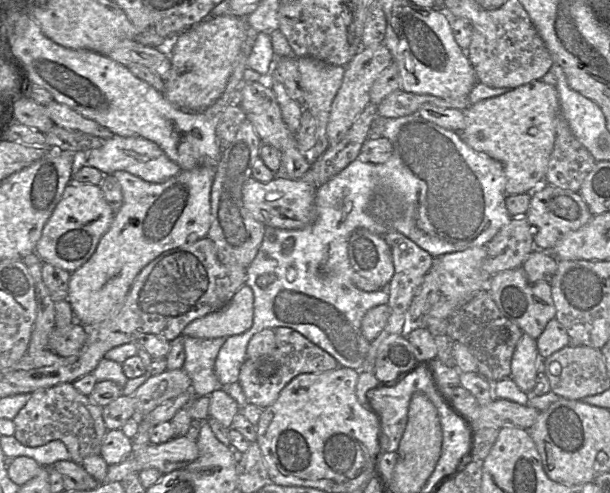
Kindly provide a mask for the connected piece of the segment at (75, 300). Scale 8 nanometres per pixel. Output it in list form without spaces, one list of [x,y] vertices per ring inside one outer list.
[[[201,166],[181,170],[162,183],[149,183],[126,171],[112,174],[121,185],[123,204],[93,255],[71,273],[67,300],[77,322],[85,326],[116,315],[144,267],[166,251],[207,236],[216,168]]]

